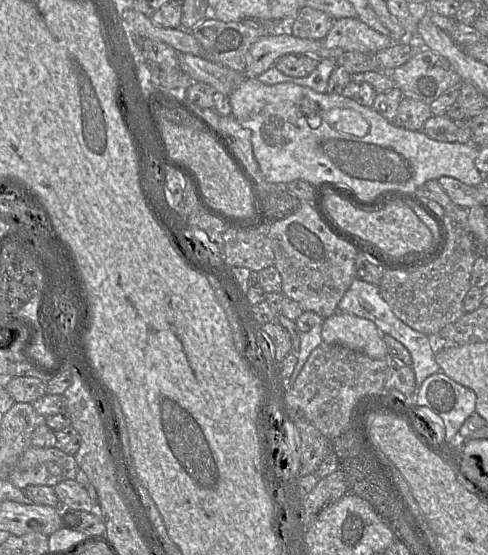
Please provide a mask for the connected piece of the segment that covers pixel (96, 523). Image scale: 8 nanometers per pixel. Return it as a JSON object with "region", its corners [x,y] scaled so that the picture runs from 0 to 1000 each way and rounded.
{"region":[[[121,901],[121,912],[111,915],[117,917],[119,928],[123,932],[125,951],[135,951],[166,959],[174,962],[178,969],[193,964],[205,964],[217,960],[215,944],[211,942],[209,935],[193,924],[148,917],[133,908],[125,908],[123,901]]]}

